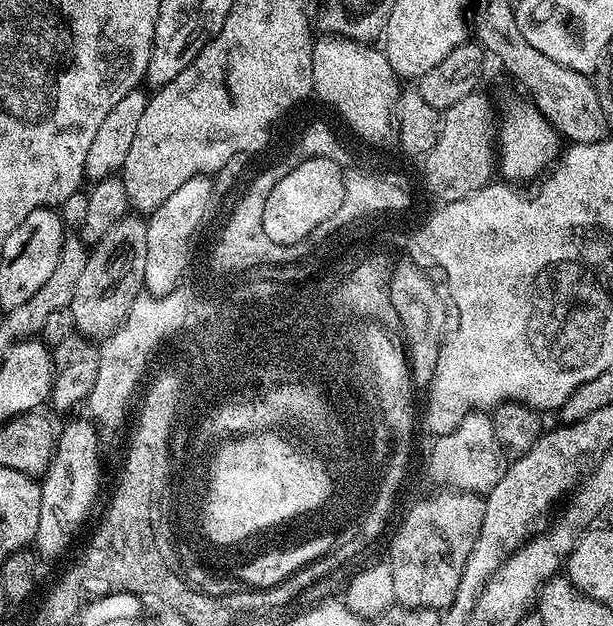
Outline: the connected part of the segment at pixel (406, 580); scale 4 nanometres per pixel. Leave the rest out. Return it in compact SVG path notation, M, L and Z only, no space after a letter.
M433 491L427 499L416 503L413 513L409 513L409 521L405 521L405 529L401 528L397 545L390 545L387 554L387 564L391 567L391 575L395 579L396 604L404 605L408 609L448 609L455 599L455 591L459 589L463 567L467 567L467 555L471 555L471 547L475 547L475 539L479 539L484 510L485 497L482 494L464 491Z

